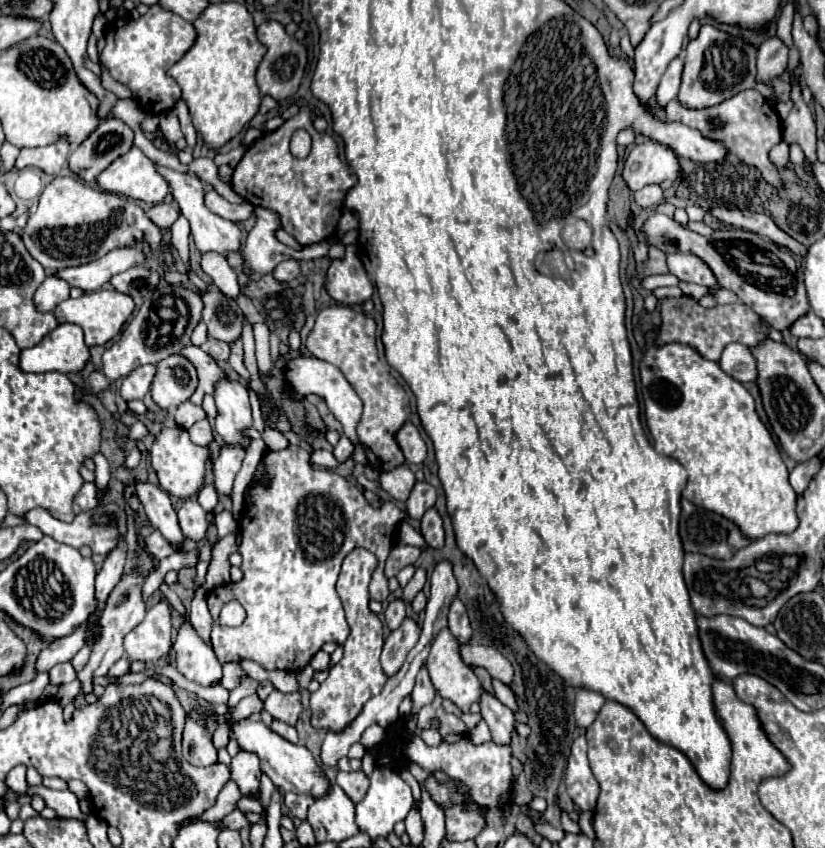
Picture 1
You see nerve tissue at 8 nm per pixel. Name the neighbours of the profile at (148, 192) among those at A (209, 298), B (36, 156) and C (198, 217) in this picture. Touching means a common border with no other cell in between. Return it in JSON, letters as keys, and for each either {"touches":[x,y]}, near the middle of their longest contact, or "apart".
{"A":"apart","B":"apart","C":{"touches":[161,177]}}

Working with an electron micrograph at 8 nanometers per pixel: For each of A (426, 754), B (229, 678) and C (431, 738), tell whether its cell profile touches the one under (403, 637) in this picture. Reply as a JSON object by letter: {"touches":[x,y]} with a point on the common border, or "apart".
{"A":"apart","B":"apart","C":"apart"}

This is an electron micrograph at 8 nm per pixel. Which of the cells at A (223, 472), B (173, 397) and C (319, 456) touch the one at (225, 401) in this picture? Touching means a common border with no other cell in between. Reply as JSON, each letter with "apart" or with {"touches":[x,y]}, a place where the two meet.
{"A":{"touches":[236,443]},"B":"apart","C":"apart"}

